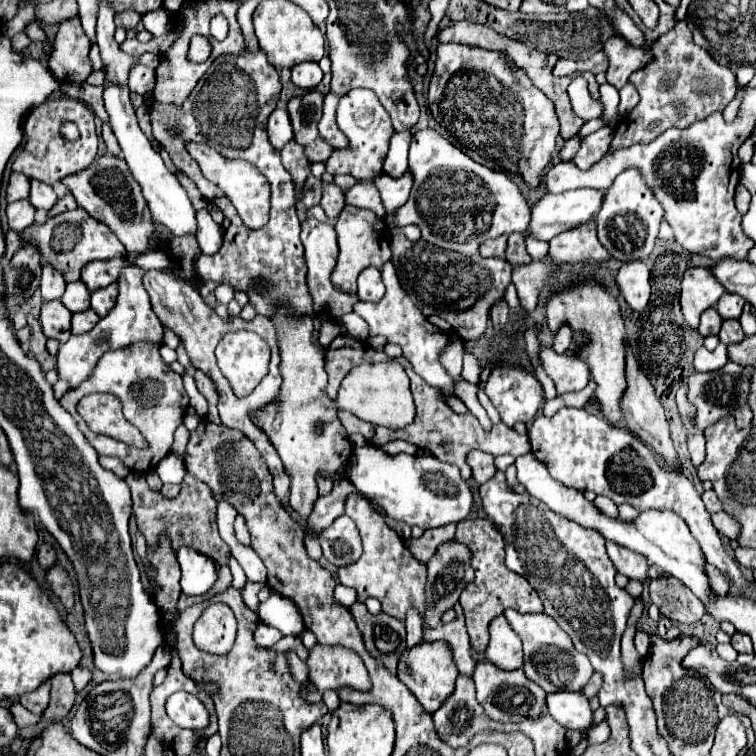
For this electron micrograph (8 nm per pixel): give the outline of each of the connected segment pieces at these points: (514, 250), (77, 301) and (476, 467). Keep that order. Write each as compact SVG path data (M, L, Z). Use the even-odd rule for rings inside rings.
M510 234L510 238L508 238L508 250L506 250L506 260L512 266L522 266L526 262L532 262L530 254L526 252L524 236L522 234Z
M82 280L78 282L70 282L66 286L66 292L62 296L62 304L70 310L70 312L84 312L90 308L90 290L86 288L86 284Z
M474 450L468 454L468 464L472 466L472 476L478 484L488 482L494 474L496 474L496 466L494 466L494 456Z

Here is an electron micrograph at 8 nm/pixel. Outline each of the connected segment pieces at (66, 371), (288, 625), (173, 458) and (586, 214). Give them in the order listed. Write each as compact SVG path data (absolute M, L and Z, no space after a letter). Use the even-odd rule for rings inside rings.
M128 264L118 278L120 294L118 294L116 308L106 318L100 318L100 322L90 332L80 334L80 336L70 336L70 340L60 346L56 370L58 370L58 378L66 380L70 388L76 388L86 378L90 378L98 358L108 350L124 348L132 342L142 342L142 340L162 344L162 336L164 336L162 324L158 322L158 316L154 314L154 310L150 306L150 298L142 286L142 274L144 274L144 270Z
M272 592L266 602L260 602L258 616L264 624L278 628L284 636L288 634L298 636L304 630L304 622L302 622L302 614L298 614L298 606L282 598L282 594Z
M172 452L158 463L155 470L161 480L163 479L164 482L176 482L176 484L182 483L184 474L186 474L184 460Z
M580 188L562 194L548 194L532 208L530 232L538 240L552 240L560 232L590 222L604 200L604 190Z

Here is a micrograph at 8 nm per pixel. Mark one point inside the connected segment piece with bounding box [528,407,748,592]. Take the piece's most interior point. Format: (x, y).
(581, 450)

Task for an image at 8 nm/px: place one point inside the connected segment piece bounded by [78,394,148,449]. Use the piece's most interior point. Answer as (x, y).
(102, 412)

